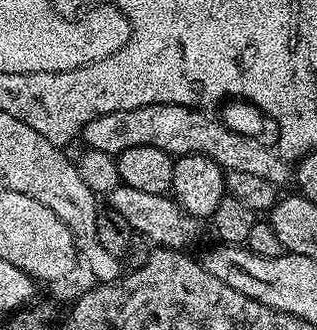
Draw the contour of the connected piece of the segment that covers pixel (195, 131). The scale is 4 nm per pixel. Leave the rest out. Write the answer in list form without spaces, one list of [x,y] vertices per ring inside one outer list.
[[[155,103],[154,105],[144,105],[140,109],[124,109],[123,111],[117,111],[116,113],[108,113],[104,117],[96,117],[96,121],[89,123],[87,127],[84,128],[80,136],[81,142],[86,142],[85,146],[91,151],[99,151],[100,153],[108,153],[117,157],[121,151],[124,149],[132,149],[136,145],[152,145],[156,149],[164,149],[164,153],[168,153],[172,156],[179,155],[207,155],[212,157],[212,161],[216,161],[221,165],[223,172],[235,171],[236,173],[256,173],[256,177],[264,177],[268,181],[272,181],[276,185],[283,185],[282,183],[290,183],[292,179],[292,167],[287,160],[283,159],[281,155],[278,154],[277,150],[265,147],[262,143],[253,143],[250,139],[245,139],[242,135],[237,135],[230,127],[225,127],[222,123],[217,123],[210,115],[205,115],[207,112],[205,110],[199,109],[197,107],[185,107],[184,105],[176,105],[175,103]]]

